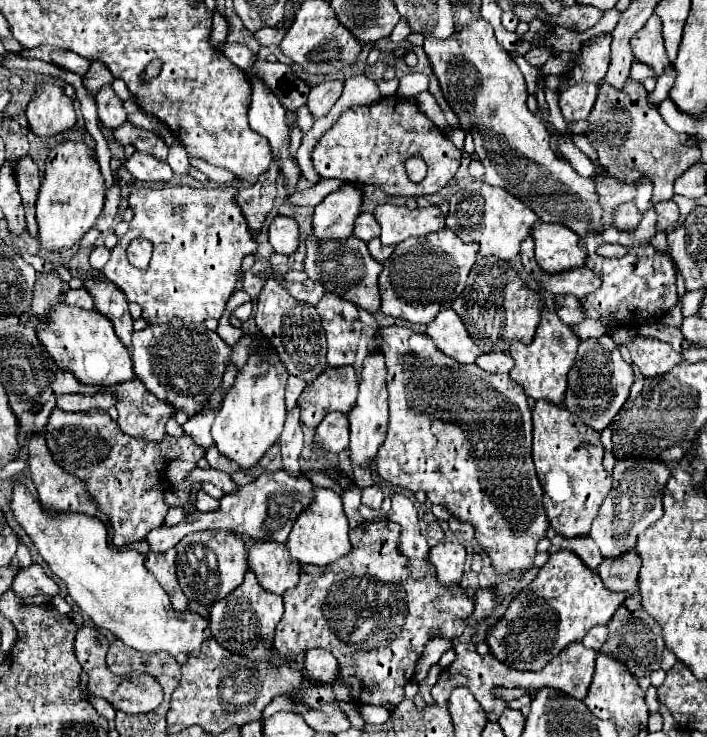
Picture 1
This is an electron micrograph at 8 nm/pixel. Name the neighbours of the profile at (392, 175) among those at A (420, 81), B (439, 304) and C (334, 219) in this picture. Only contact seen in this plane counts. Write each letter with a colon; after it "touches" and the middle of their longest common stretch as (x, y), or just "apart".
A: touches (405, 98)
B: apart
C: touches (354, 181)

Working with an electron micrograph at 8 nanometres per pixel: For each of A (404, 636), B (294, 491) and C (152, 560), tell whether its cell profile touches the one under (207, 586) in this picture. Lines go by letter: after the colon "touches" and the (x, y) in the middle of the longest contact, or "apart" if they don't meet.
A: apart
B: touches (207, 530)
C: touches (177, 578)

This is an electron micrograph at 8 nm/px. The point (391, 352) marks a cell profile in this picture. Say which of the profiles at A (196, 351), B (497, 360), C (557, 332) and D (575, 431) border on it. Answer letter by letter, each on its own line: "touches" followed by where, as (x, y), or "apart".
A: apart
B: touches (489, 372)
C: touches (518, 384)
D: touches (536, 471)

